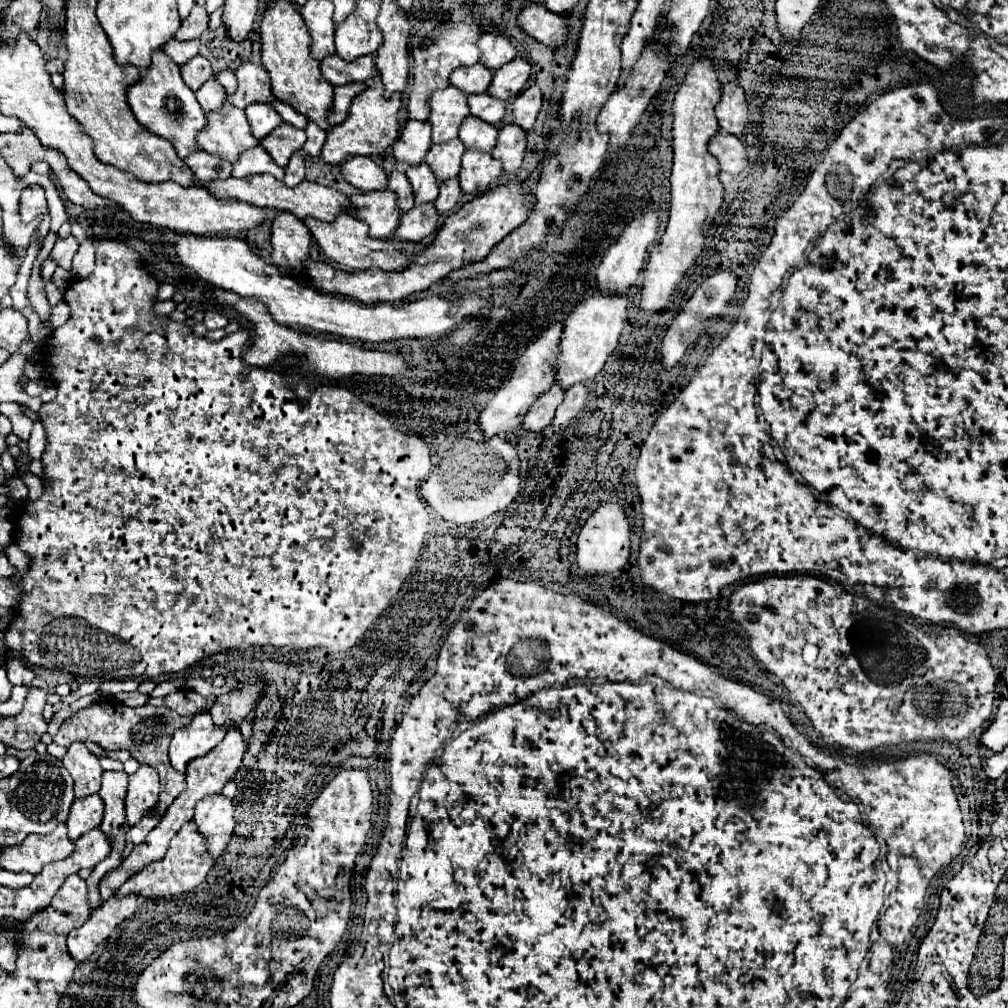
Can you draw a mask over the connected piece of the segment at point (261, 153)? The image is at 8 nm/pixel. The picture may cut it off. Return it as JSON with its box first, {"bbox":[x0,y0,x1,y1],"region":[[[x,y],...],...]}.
{"bbox":[232,146,284,180],"region":[[[254,146],[254,150],[246,150],[246,154],[238,156],[238,162],[234,162],[232,176],[246,178],[250,174],[264,174],[264,172],[272,174],[278,180],[282,180],[284,176],[284,168],[274,164],[262,146]]]}

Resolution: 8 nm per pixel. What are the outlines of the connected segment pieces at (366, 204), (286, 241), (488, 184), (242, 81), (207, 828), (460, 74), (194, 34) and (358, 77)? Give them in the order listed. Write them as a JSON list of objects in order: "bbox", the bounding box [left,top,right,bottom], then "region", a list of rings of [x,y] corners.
[{"bbox":[350,192,400,238],"region":[[[358,192],[350,196],[354,202],[354,218],[370,226],[370,238],[392,238],[400,220],[400,208],[394,202],[394,192]]]},{"bbox":[270,210,312,274],"region":[[[286,210],[276,212],[272,220],[272,254],[270,262],[284,268],[284,274],[300,270],[308,258],[308,248],[312,234],[300,218],[286,214]]]},{"bbox":[458,150,502,194],"region":[[[466,150],[462,156],[462,170],[458,174],[464,194],[484,194],[498,184],[502,164],[486,152]]]},{"bbox":[228,62,272,110],"region":[[[242,62],[236,70],[236,78],[238,90],[228,96],[228,102],[232,102],[234,106],[244,110],[252,102],[268,102],[272,98],[270,76],[266,74],[266,68],[262,64]]]},{"bbox":[194,794,234,858],"region":[[[212,794],[196,806],[194,822],[202,834],[208,838],[208,850],[214,858],[226,848],[234,832],[234,806],[224,794]]]},{"bbox":[450,64,492,94],"region":[[[482,64],[460,66],[450,74],[450,86],[462,90],[464,94],[482,94],[488,90],[490,82],[492,82],[492,72]]]},{"bbox":[174,6,208,40],"region":[[[194,6],[188,18],[182,20],[180,30],[174,34],[176,40],[194,40],[200,38],[200,34],[208,28],[208,14],[202,10],[202,6]]]},{"bbox":[320,54,374,84],"region":[[[338,54],[326,56],[320,62],[322,76],[332,84],[350,84],[350,82],[366,82],[374,76],[374,58],[372,56],[362,56],[352,62],[344,62]]]}]

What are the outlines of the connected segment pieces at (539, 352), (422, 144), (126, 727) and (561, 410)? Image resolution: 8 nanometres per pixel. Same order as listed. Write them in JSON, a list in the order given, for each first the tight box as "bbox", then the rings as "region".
[{"bbox":[476,324,562,438],"region":[[[552,324],[550,328],[546,328],[524,352],[524,356],[520,358],[512,378],[508,384],[504,384],[496,394],[494,398],[486,404],[486,408],[480,412],[476,424],[478,428],[482,430],[482,434],[486,438],[492,438],[492,436],[498,436],[498,434],[508,434],[508,432],[514,432],[522,420],[524,420],[524,414],[528,412],[528,408],[532,406],[534,398],[548,392],[554,384],[554,372],[552,372],[552,366],[554,366],[554,358],[556,358],[556,346],[560,342],[560,334],[562,334],[562,324]]]},{"bbox":[394,120,432,166],"region":[[[408,120],[402,134],[394,142],[394,158],[408,166],[418,166],[424,162],[424,156],[432,144],[430,140],[430,122]]]},{"bbox":[54,700,190,814],"region":[[[116,700],[110,702],[98,702],[88,706],[86,710],[66,718],[66,722],[60,726],[58,734],[54,736],[54,742],[58,746],[70,746],[72,742],[94,742],[100,748],[104,748],[106,752],[114,752],[114,750],[128,750],[132,758],[136,758],[138,762],[146,762],[150,766],[154,766],[160,774],[160,784],[162,784],[162,792],[158,798],[158,806],[156,810],[162,814],[168,806],[174,802],[174,798],[184,790],[184,774],[178,774],[178,770],[174,770],[170,766],[168,760],[168,744],[172,734],[180,728],[186,726],[190,722],[190,718],[178,716],[172,710],[160,706],[140,706],[140,708],[128,708],[122,704],[116,704]]]},{"bbox":[553,383,588,426],"region":[[[577,383],[565,392],[564,400],[558,406],[553,422],[554,426],[566,426],[568,420],[574,420],[584,409],[588,388]]]}]

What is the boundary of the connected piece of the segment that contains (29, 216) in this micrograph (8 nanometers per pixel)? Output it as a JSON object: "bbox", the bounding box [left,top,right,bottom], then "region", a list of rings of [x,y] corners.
{"bbox":[20,186,46,222],"region":[[[28,186],[20,198],[20,218],[22,222],[32,222],[46,212],[46,196],[42,186]]]}

